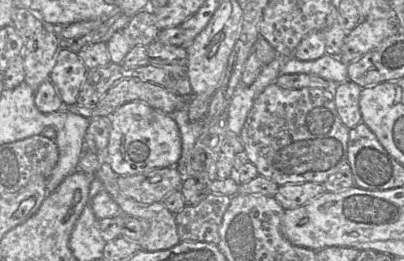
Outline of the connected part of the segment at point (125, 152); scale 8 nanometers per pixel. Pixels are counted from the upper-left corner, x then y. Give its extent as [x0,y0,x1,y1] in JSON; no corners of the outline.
[105,101,182,176]

